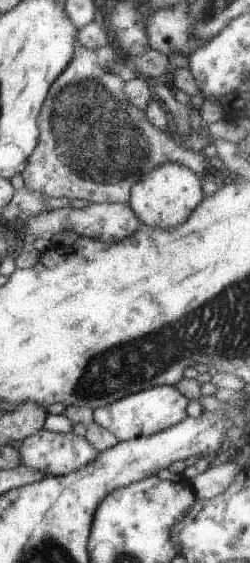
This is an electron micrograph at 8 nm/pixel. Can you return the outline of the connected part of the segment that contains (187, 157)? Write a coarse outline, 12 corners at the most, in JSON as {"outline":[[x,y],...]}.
{"outline":[[111,42],[74,56],[35,119],[23,186],[128,203],[162,162],[214,176],[128,104]]}

